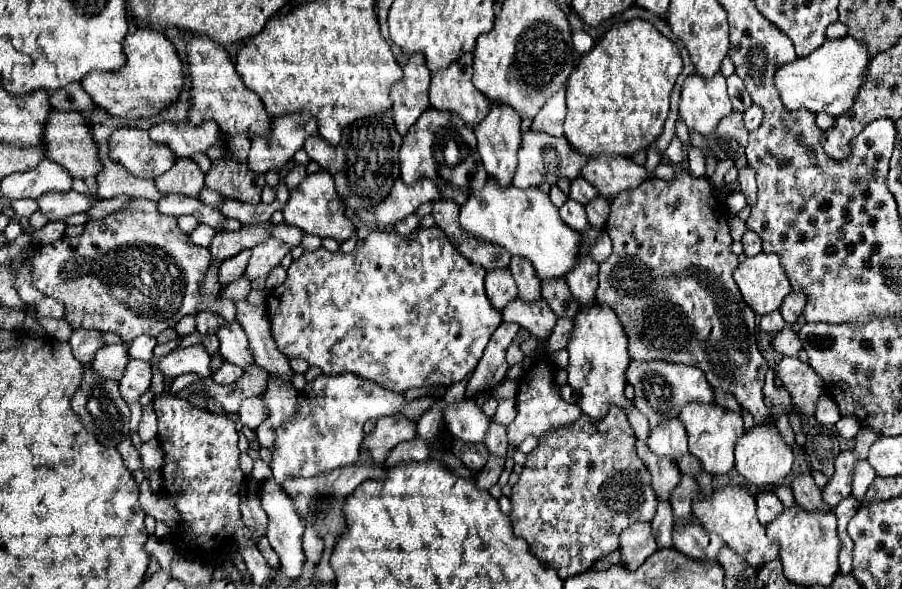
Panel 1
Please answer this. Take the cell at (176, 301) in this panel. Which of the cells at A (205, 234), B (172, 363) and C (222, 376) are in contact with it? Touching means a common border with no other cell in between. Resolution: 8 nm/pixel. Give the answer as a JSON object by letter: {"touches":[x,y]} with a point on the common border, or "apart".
{"A":{"touches":[195,244]},"B":"apart","C":"apart"}

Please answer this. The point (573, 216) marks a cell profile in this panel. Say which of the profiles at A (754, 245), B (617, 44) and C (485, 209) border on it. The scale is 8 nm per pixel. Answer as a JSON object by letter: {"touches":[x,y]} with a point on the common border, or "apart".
{"A":"apart","B":"apart","C":{"touches":[566,223]}}

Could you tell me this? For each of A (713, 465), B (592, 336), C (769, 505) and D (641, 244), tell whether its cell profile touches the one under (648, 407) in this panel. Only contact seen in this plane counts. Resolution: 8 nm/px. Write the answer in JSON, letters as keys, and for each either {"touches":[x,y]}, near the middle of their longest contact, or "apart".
{"A":{"touches":[694,401]},"B":{"touches":[626,371]},"C":"apart","D":{"touches":[679,363]}}

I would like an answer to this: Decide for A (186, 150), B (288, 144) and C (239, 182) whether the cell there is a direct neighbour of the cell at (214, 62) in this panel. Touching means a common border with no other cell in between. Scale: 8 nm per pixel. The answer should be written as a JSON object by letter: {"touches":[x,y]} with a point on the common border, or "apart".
{"A":{"touches":[205,121]},"B":{"touches":[265,136]},"C":{"touches":[236,134]}}

